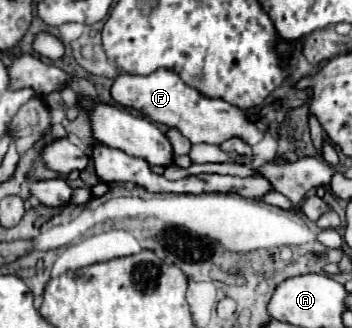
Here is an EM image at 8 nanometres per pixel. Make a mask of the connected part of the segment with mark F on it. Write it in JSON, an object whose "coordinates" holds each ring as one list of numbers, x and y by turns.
{"coordinates":[[158,68,148,76,132,76,128,72,120,72,120,76,112,84,112,98,124,108,134,108,154,122,176,128,192,144,220,144,230,136,238,136,250,146,262,140,262,132,248,120,242,110,236,110,236,106,220,98,206,98,196,88,188,86,176,72,166,68]]}

